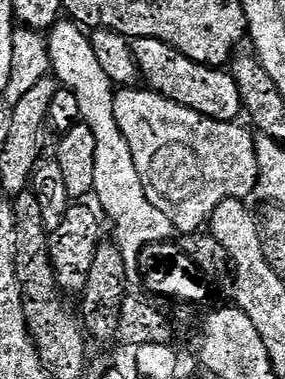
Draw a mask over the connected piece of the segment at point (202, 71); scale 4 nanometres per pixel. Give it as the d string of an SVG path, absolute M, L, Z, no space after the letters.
M137 38L131 42L131 51L139 65L142 81L155 93L219 122L235 122L243 110L243 101L235 79L226 69L202 66L189 60L179 50L156 38Z

